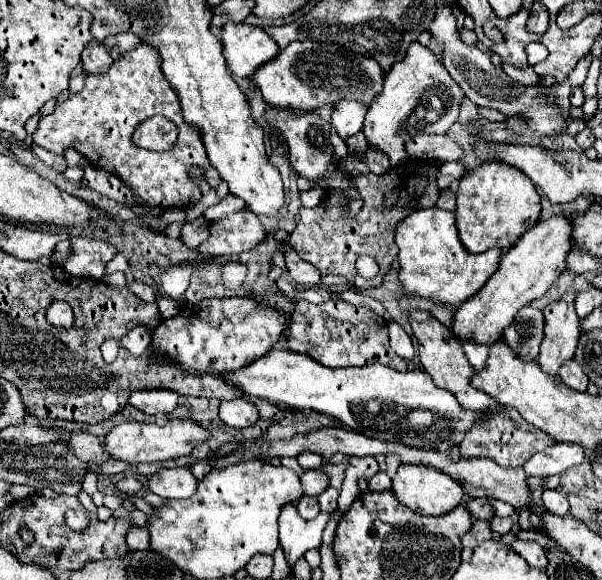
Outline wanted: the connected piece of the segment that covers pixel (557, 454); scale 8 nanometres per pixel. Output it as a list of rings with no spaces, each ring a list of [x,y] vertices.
[[[555,443],[535,453],[523,465],[523,469],[527,477],[549,477],[549,475],[561,475],[565,469],[579,465],[583,461],[585,461],[585,451],[581,445]]]

